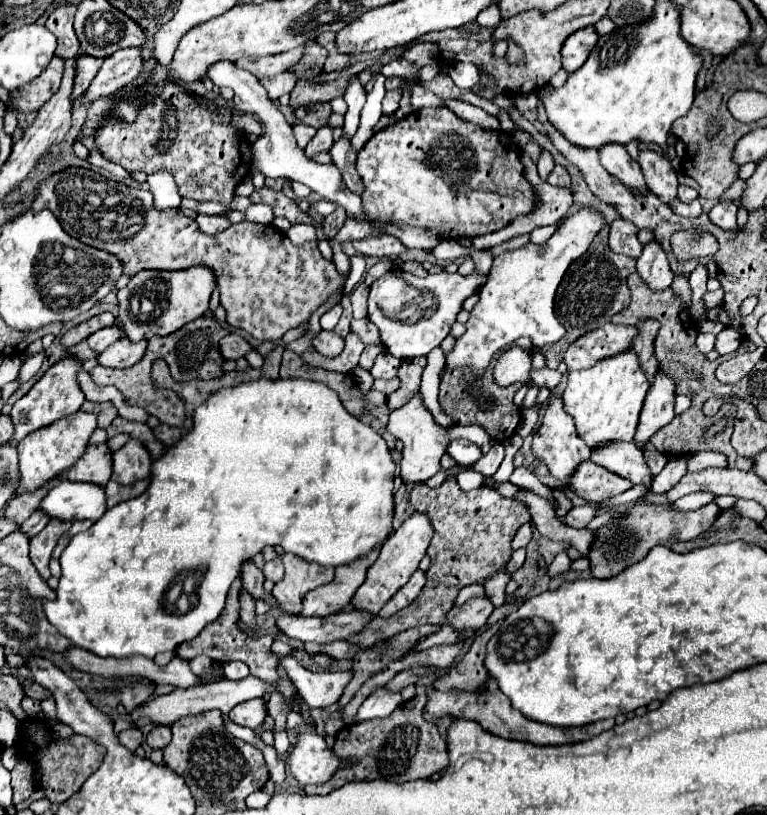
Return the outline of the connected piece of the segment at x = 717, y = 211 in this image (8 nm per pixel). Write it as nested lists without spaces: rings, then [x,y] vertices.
[[[720,201],[714,205],[714,209],[708,213],[708,217],[716,227],[720,227],[724,231],[738,231],[736,213],[738,213],[738,207],[734,207],[734,203]]]

